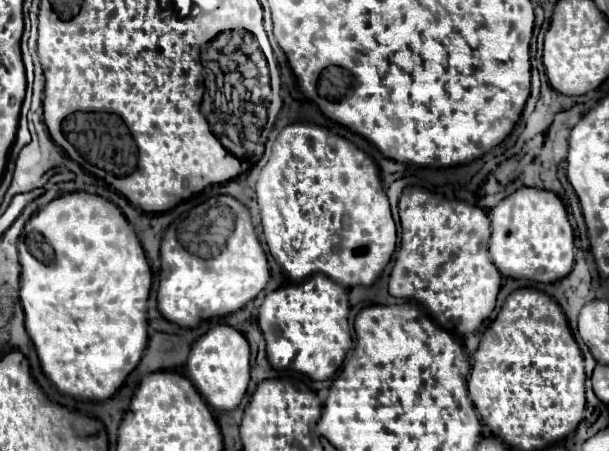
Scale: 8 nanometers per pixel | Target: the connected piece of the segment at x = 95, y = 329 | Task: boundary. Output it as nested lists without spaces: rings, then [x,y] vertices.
[[[71,192],[58,197],[53,201],[50,201],[46,207],[42,207],[36,215],[30,217],[30,221],[26,223],[24,227],[24,235],[28,233],[40,233],[44,237],[44,241],[52,247],[54,251],[54,261],[40,261],[36,259],[30,249],[26,247],[24,243],[24,237],[22,237],[22,243],[20,243],[19,261],[22,265],[22,279],[20,279],[19,295],[20,301],[22,301],[22,307],[24,307],[24,315],[26,315],[26,331],[30,335],[30,339],[34,341],[34,347],[36,347],[36,353],[40,357],[40,365],[42,365],[42,371],[46,373],[46,377],[58,387],[58,391],[62,393],[68,393],[72,397],[82,397],[82,399],[110,399],[118,389],[120,385],[124,383],[124,379],[136,369],[144,349],[146,349],[146,343],[148,343],[148,321],[146,321],[146,301],[148,301],[148,295],[150,295],[150,287],[152,287],[152,271],[150,271],[150,265],[146,261],[146,255],[144,255],[144,249],[134,233],[134,247],[132,247],[132,227],[130,223],[126,221],[126,217],[122,215],[122,211],[108,199],[100,197],[100,195],[94,195],[86,192]]]

